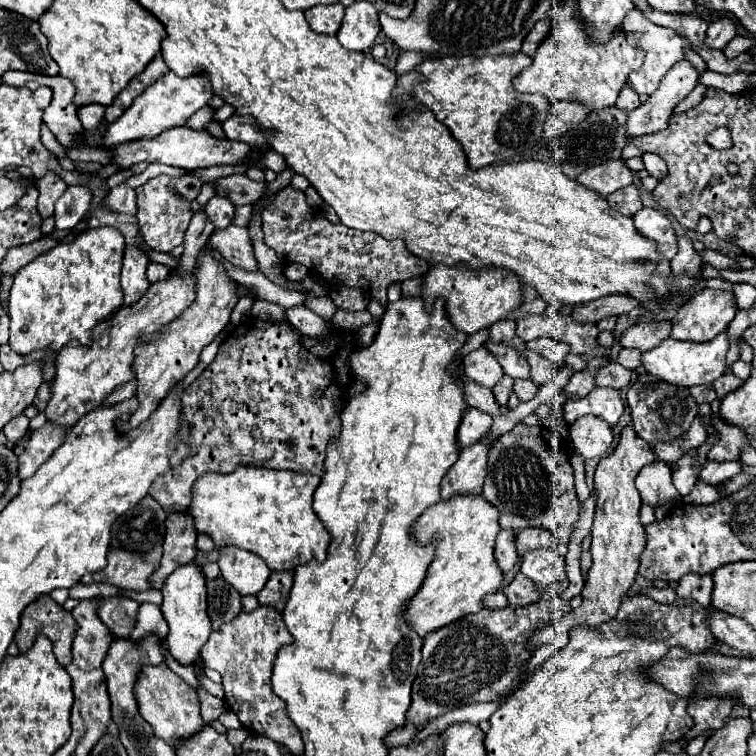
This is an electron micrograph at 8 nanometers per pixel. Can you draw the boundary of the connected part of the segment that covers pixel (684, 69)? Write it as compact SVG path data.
M679 60L679 64L663 76L659 88L647 98L647 102L629 114L627 138L665 130L675 106L697 86L697 80L699 70L689 60Z

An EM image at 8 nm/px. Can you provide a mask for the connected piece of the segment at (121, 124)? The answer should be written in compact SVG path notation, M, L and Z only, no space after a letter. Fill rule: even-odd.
M175 72L163 74L163 78L155 80L147 90L123 112L121 118L117 118L113 124L109 124L107 134L105 134L105 144L115 146L127 140L137 140L137 138L149 138L157 136L159 132L173 128L173 126L183 126L191 114L195 114L199 108L207 106L211 100L211 88L207 88L207 80L203 76L187 76L179 78Z

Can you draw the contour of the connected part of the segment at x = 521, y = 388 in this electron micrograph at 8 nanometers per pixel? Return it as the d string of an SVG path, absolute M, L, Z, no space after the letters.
M515 380L513 390L515 390L515 394L519 396L519 400L527 402L527 400L531 400L531 398L537 394L539 386L537 386L537 384L533 384L531 380Z

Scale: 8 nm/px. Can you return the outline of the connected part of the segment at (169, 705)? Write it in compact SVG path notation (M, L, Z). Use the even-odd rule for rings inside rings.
M167 664L145 666L139 672L139 678L135 684L135 696L139 700L139 712L151 724L155 736L159 736L171 746L177 746L177 742L199 734L205 726L199 712L197 692L189 684L185 684Z

